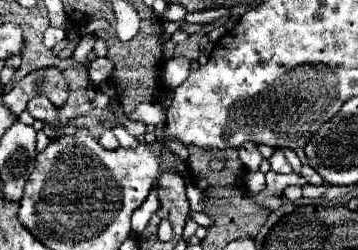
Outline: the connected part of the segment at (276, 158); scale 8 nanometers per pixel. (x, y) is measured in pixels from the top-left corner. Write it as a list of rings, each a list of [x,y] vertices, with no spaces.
[[[277,150],[277,152],[269,158],[269,162],[271,162],[271,170],[273,170],[273,172],[281,172],[281,174],[289,174],[289,172],[291,172],[291,166],[289,166],[289,162],[285,160],[285,156],[283,156],[281,150]]]

